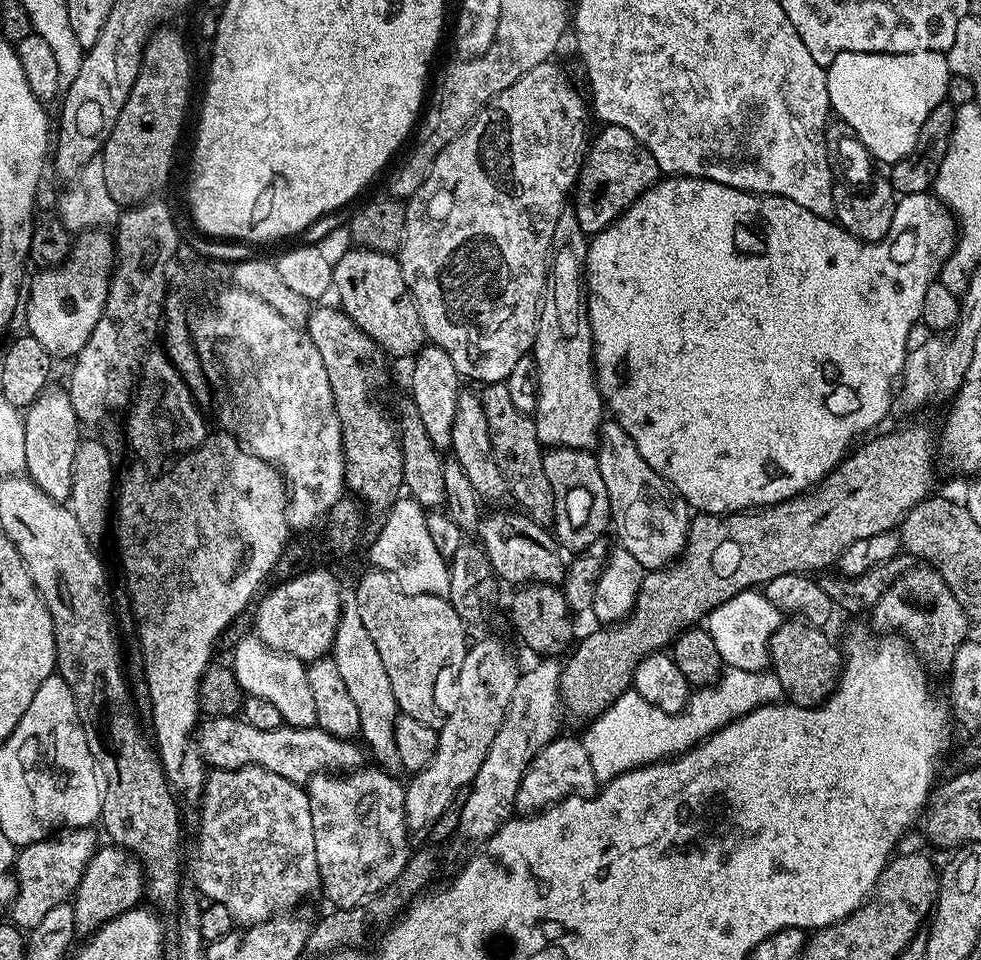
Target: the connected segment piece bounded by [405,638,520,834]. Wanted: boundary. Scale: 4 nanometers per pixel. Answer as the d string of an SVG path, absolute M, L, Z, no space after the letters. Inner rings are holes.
M484 638L477 643L475 641L469 647L466 658L463 659L462 666L457 672L456 698L451 705L453 708L448 720L437 731L436 752L405 785L405 818L411 833L416 834L431 829L461 793L460 788L465 789L472 784L499 730L519 675L520 667L518 668L507 648L498 639Z

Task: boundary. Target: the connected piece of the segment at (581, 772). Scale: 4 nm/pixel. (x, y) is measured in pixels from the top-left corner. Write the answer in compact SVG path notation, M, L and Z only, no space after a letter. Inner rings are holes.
M560 734L529 763L518 786L515 805L521 813L531 814L547 808L549 804L557 804L567 796L593 795L597 788L598 781L594 770L590 770L590 758L583 743L577 737L575 740L572 736Z

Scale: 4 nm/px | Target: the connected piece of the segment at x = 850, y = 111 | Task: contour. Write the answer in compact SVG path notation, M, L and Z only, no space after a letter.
M840 52L834 62L826 65L828 73L828 103L849 124L851 135L866 146L873 161L880 160L891 166L916 151L920 140L922 122L930 118L934 106L945 103L948 95L948 58L943 52L911 52L910 54L886 54L885 52Z

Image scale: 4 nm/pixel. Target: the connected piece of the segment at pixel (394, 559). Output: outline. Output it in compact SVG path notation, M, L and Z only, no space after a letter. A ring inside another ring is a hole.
M401 498L388 509L383 520L384 525L372 544L372 560L376 563L373 565L379 571L387 572L396 587L406 594L447 597L451 584L449 561L438 554L434 538L430 538L430 530L426 530L425 509L411 498Z

